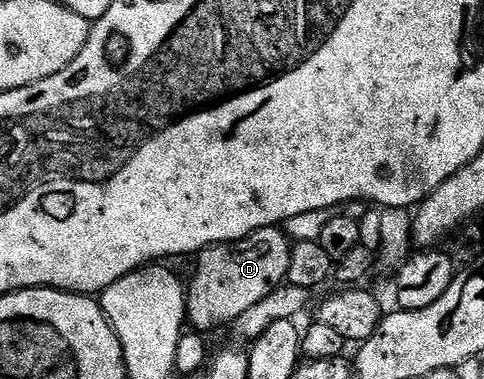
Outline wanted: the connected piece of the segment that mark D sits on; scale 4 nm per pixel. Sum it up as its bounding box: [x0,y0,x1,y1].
[185,226,292,333]

